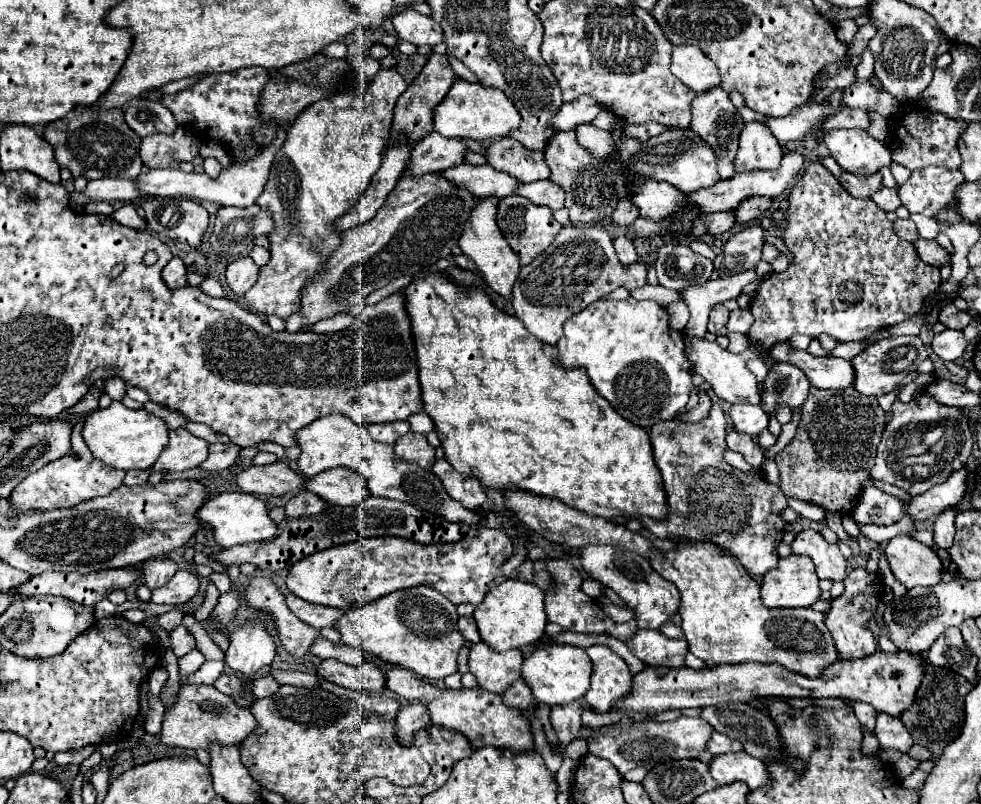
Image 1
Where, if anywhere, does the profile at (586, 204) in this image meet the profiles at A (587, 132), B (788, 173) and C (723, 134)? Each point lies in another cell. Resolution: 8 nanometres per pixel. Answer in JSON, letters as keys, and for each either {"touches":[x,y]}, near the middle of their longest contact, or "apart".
{"A":{"touches":[591,151]},"B":{"touches":[703,187]},"C":{"touches":[709,148]}}

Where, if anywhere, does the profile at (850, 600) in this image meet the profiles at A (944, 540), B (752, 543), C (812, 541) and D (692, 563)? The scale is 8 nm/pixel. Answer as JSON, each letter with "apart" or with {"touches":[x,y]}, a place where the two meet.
{"A":"apart","B":"apart","C":{"touches":[846,573]},"D":{"touches":[831,636]}}

